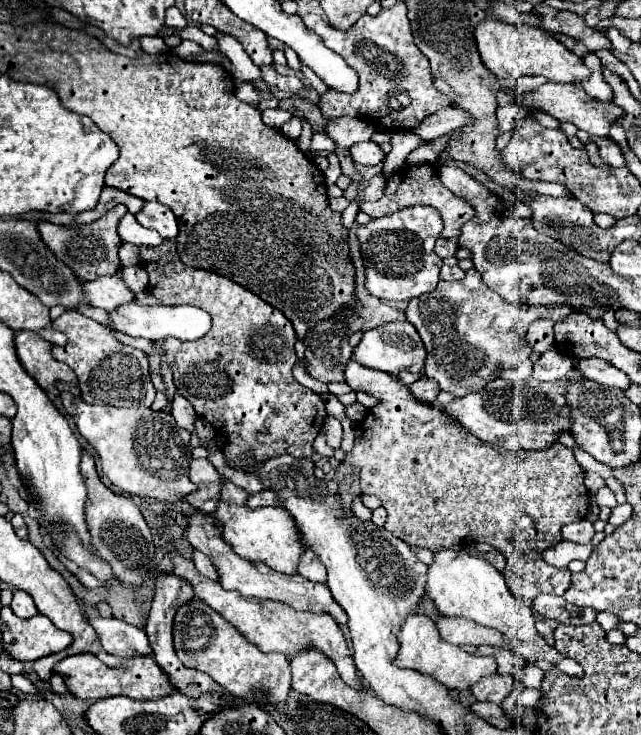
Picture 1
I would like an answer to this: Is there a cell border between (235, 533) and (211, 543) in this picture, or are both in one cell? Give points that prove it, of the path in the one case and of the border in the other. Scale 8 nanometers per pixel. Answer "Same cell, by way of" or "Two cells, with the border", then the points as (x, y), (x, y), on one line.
Two cells, with the border (212, 514), (213, 519), (222, 529), (220, 534), (223, 541), (228, 543), (239, 557), (256, 564), (265, 564), (268, 568), (275, 571)

